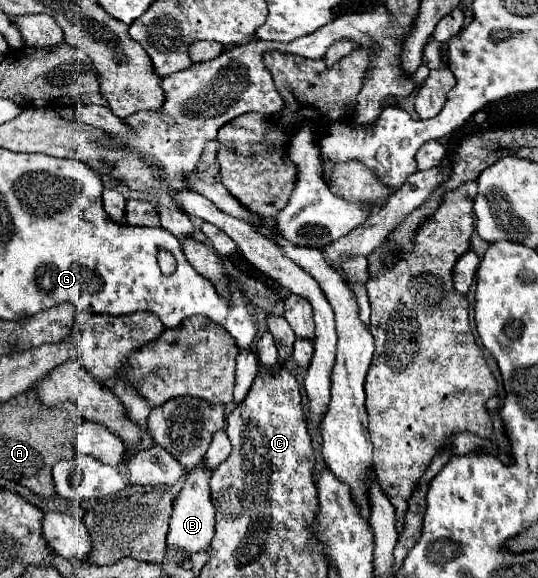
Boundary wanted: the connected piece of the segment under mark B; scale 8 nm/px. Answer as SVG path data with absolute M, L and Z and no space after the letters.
M205 464L189 468L185 474L185 486L181 488L179 496L173 502L173 514L169 522L171 534L167 536L167 544L185 550L189 556L199 550L205 550L215 532L215 508L211 502L211 488L209 488L211 472L213 470Z

